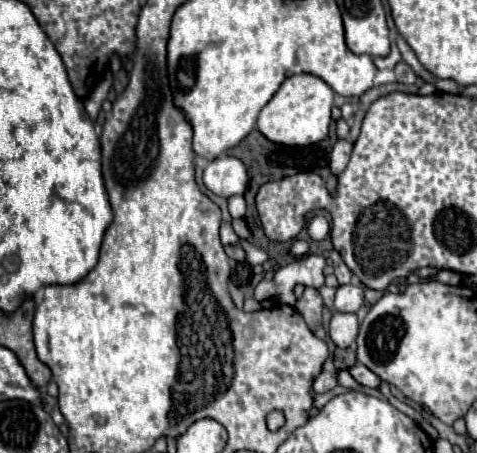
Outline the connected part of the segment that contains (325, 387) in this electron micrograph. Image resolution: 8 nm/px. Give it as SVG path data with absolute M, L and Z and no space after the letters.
M323 371L317 379L315 379L315 383L313 383L313 393L327 393L327 391L331 391L333 387L337 385L337 377L335 377L335 373L329 373L329 371Z

